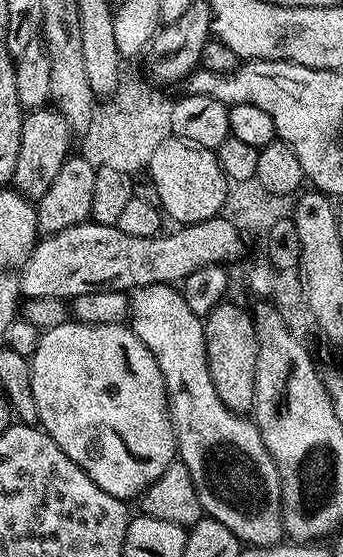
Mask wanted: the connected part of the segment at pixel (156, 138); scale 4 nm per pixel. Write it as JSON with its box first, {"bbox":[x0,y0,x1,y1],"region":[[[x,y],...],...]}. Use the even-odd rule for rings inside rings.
{"bbox":[80,59,172,175],"region":[[[122,59],[118,67],[118,87],[106,102],[97,104],[92,111],[90,126],[82,134],[80,155],[94,167],[116,168],[129,175],[147,168],[155,148],[172,131],[171,98],[162,99],[161,90],[149,87],[137,60]],[[148,88],[152,89],[148,89]]]}

